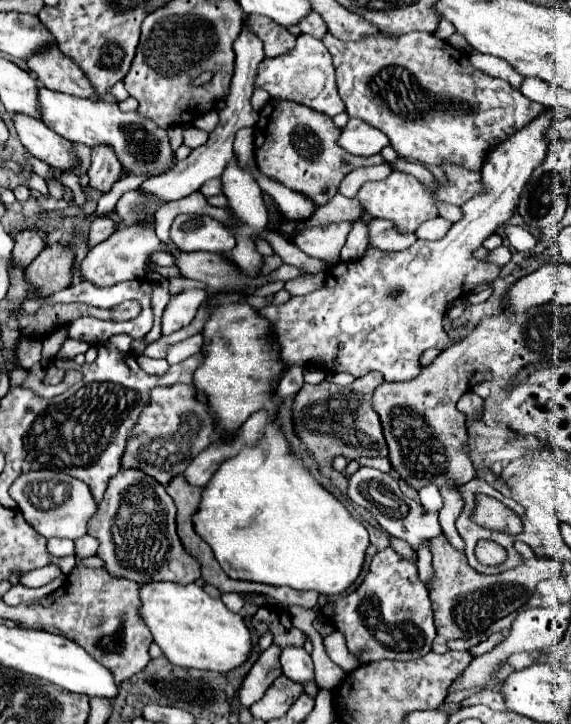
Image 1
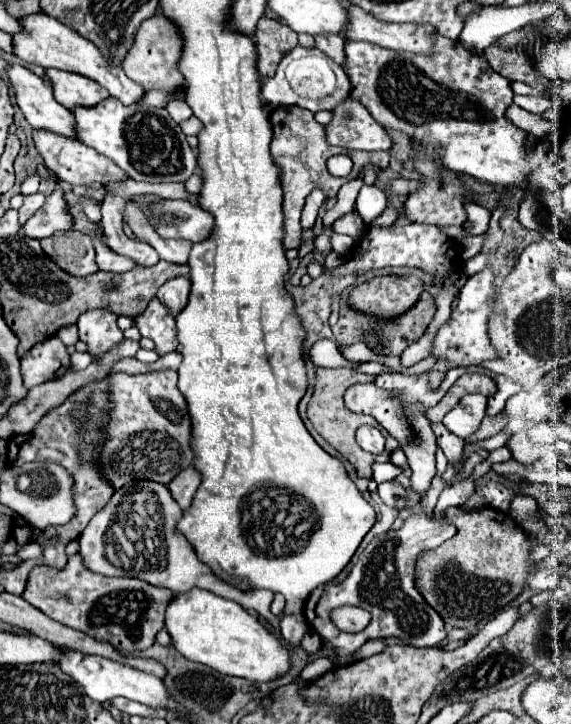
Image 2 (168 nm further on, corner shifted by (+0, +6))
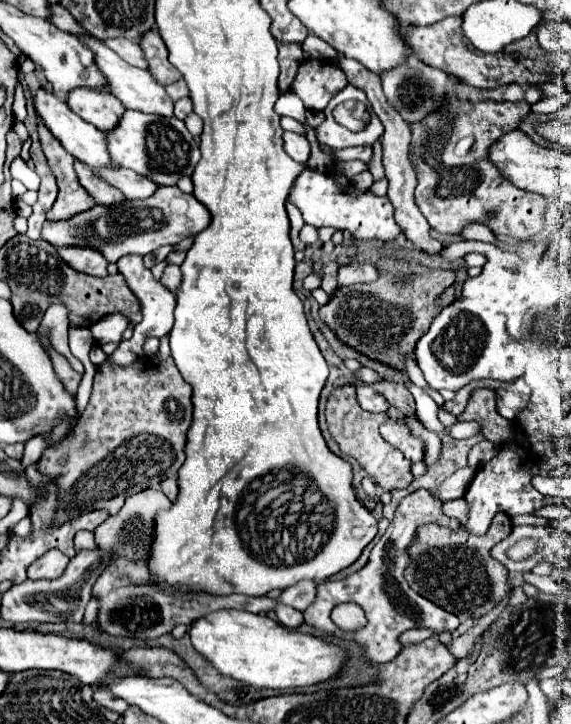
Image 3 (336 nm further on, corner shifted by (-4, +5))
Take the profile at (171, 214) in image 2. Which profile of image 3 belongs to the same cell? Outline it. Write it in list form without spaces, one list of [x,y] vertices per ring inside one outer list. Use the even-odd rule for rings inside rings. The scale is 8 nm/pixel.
[[[160,187],[152,199],[132,201],[124,199],[118,205],[94,205],[70,219],[52,221],[42,225],[42,239],[54,247],[88,247],[100,251],[108,263],[116,263],[124,255],[146,255],[162,245],[176,245],[186,237],[196,237],[210,223],[208,209],[178,187]]]

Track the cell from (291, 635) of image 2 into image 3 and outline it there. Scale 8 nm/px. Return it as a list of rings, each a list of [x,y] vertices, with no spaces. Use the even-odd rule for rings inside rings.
[[[278,603],[278,605],[274,607],[274,611],[276,611],[276,617],[278,617],[278,621],[280,621],[282,625],[290,627],[290,629],[296,629],[296,627],[300,627],[300,625],[304,623],[304,619],[302,619],[302,613],[300,613],[298,609],[294,609],[294,607],[288,607],[288,605],[282,605],[282,603]]]

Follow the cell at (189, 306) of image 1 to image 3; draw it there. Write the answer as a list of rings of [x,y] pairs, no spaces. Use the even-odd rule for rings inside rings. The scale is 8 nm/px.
[[[168,265],[162,273],[162,279],[160,279],[168,289],[172,289],[176,293],[178,289],[178,283],[182,281],[182,275],[180,275],[180,267],[178,265]]]

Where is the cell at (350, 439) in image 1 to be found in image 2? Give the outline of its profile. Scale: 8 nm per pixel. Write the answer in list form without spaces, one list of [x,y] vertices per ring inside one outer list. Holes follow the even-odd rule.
[[[318,368],[316,370],[316,384],[314,384],[314,394],[312,394],[312,398],[310,398],[310,404],[308,404],[308,418],[310,418],[310,422],[312,422],[312,426],[320,432],[320,436],[334,448],[334,450],[338,450],[340,454],[342,454],[342,458],[346,458],[354,468],[356,468],[356,472],[358,472],[358,476],[372,476],[372,472],[370,472],[370,464],[372,462],[388,462],[388,456],[390,456],[390,452],[394,450],[394,448],[398,448],[398,442],[394,442],[392,438],[388,438],[388,434],[384,434],[384,430],[376,424],[376,420],[374,418],[370,418],[370,416],[366,416],[366,414],[356,414],[356,412],[352,412],[352,410],[348,410],[346,408],[346,404],[344,404],[344,392],[352,386],[352,384],[358,384],[358,382],[374,382],[374,376],[368,376],[368,374],[358,374],[358,372],[354,372],[354,370],[348,370],[348,368],[338,368],[338,370],[324,370],[324,368]],[[364,424],[368,424],[368,426],[376,426],[382,434],[384,434],[384,438],[386,438],[386,448],[384,448],[384,452],[380,454],[380,456],[374,456],[374,454],[370,454],[370,452],[364,452],[358,444],[356,444],[356,440],[354,440],[354,434],[356,434],[356,430],[360,428],[360,426],[364,426]]]

